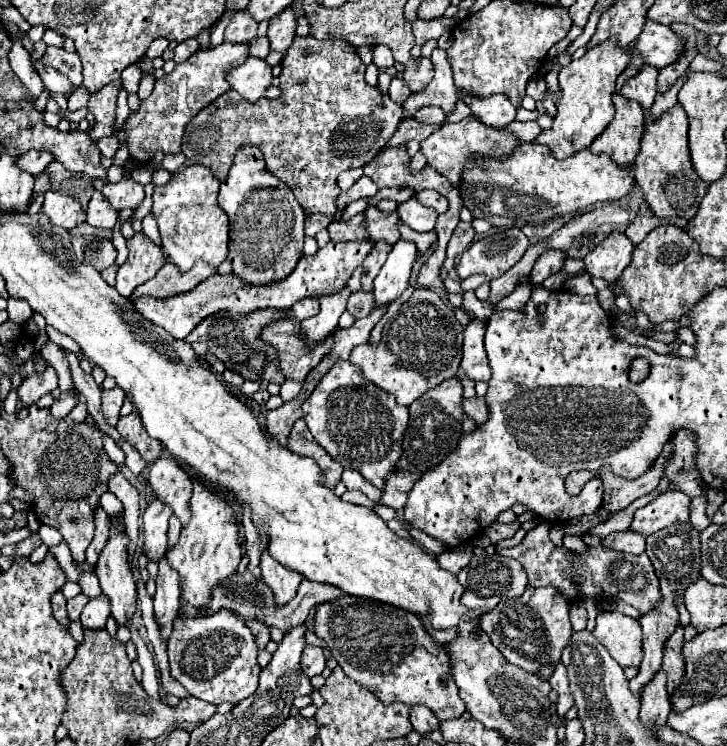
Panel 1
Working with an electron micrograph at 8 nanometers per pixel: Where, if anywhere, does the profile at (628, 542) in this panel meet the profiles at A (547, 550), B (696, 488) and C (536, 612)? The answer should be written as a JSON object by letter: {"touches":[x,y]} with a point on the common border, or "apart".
{"A":{"touches":[620,551]},"B":"apart","C":"apart"}

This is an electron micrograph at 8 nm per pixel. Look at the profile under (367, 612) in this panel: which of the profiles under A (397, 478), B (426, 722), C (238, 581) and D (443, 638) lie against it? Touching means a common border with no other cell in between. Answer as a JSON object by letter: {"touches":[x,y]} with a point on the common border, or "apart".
{"A":"apart","B":{"touches":[428,708]},"C":{"touches":[314,608]},"D":{"touches":[430,634]}}

